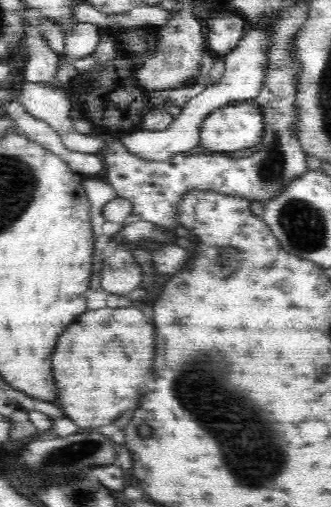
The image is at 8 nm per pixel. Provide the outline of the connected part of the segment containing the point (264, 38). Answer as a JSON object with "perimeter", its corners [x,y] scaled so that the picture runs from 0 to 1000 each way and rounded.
{"perimeter":[[[792,37],[792,43],[779,43],[779,49],[785,49],[779,59],[746,61],[719,93],[683,108],[680,140],[653,168],[622,174],[616,181],[562,201],[538,233],[529,233],[498,256],[453,258],[432,254],[372,266],[360,278],[372,282],[378,294],[405,308],[435,312],[441,318],[498,320],[535,308],[532,304],[568,300],[607,284],[601,252],[610,249],[610,237],[634,221],[647,221],[647,217],[698,203],[767,199],[792,179],[798,142],[807,138],[813,101],[825,87],[819,63],[801,63],[813,43],[804,37]]]}

